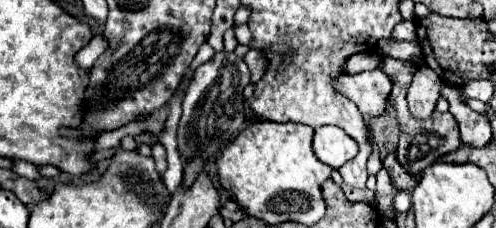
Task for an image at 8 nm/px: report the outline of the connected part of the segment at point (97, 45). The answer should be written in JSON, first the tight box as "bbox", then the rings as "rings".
{"bbox":[75,34,107,70],"rings":[[[101,34],[93,36],[91,42],[75,54],[75,64],[77,64],[79,68],[83,68],[83,70],[89,70],[89,68],[93,66],[93,62],[99,58],[99,54],[103,54],[103,50],[107,48],[107,44],[105,44],[103,40],[105,40],[105,38],[103,38]]]}

